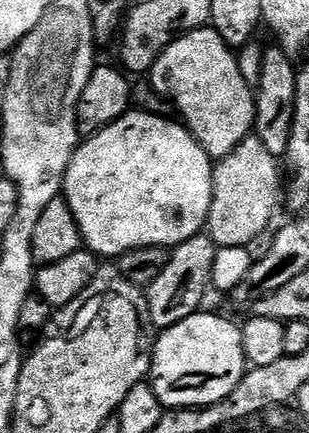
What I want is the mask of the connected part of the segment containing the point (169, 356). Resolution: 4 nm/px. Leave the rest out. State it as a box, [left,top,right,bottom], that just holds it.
[149,316,248,408]

